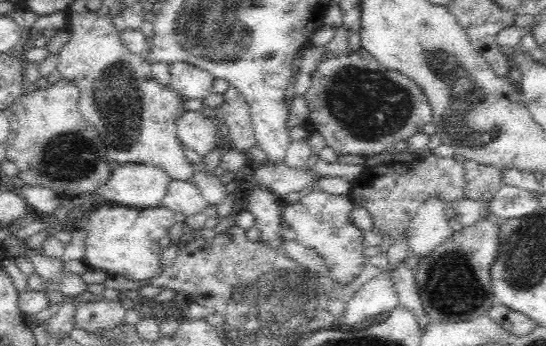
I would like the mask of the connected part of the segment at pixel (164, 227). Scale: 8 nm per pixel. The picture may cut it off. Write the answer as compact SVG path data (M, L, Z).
M108 201L94 211L86 213L76 225L86 231L86 265L92 269L102 269L114 275L122 275L130 281L142 281L160 275L159 241L170 232L175 224L175 213L164 206L155 208L133 208L108 205Z

